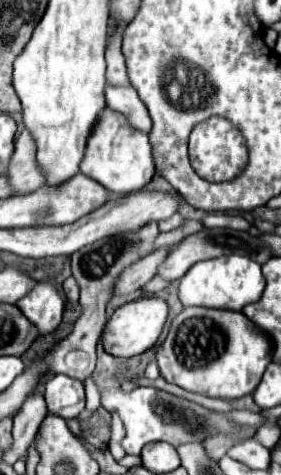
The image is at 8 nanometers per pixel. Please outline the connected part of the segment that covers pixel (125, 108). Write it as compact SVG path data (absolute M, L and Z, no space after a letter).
M107 86L105 88L105 98L107 98L107 106L111 110L121 112L129 124L137 130L143 130L145 134L149 134L153 122L149 118L147 106L141 102L139 94L135 88L117 88L117 86Z

